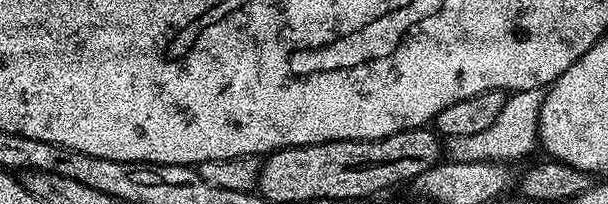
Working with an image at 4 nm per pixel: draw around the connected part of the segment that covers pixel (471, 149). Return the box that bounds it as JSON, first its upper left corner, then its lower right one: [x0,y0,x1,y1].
[445,89,543,163]

